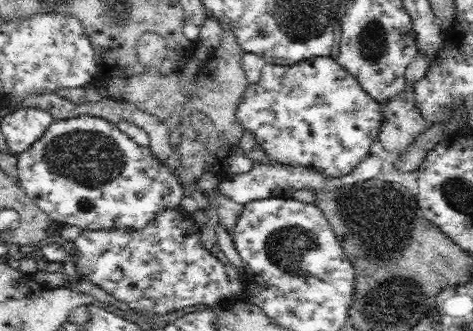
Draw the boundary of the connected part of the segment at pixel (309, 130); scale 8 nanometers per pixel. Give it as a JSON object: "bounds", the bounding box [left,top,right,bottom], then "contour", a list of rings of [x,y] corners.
{"bounds":[236,56,382,177],"contour":[[[324,56],[310,58],[309,60],[288,66],[266,63],[258,82],[249,83],[247,89],[244,91],[242,100],[239,102],[236,111],[236,116],[238,117],[238,122],[243,126],[243,130],[251,132],[258,146],[261,146],[263,152],[276,162],[287,164],[288,166],[309,166],[316,172],[321,172],[328,177],[338,177],[352,172],[352,170],[370,154],[370,146],[378,141],[378,130],[380,130],[380,126],[382,126],[382,113],[380,108],[381,103],[373,99],[366,90],[362,88],[362,85],[358,83],[358,80],[356,80],[354,76],[350,75],[346,69],[338,65],[336,59],[334,60],[330,56]]]}

